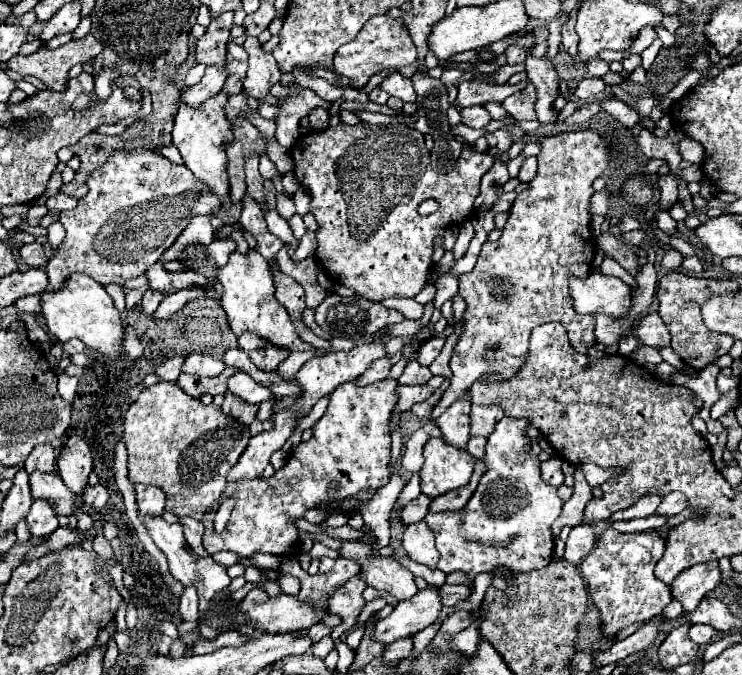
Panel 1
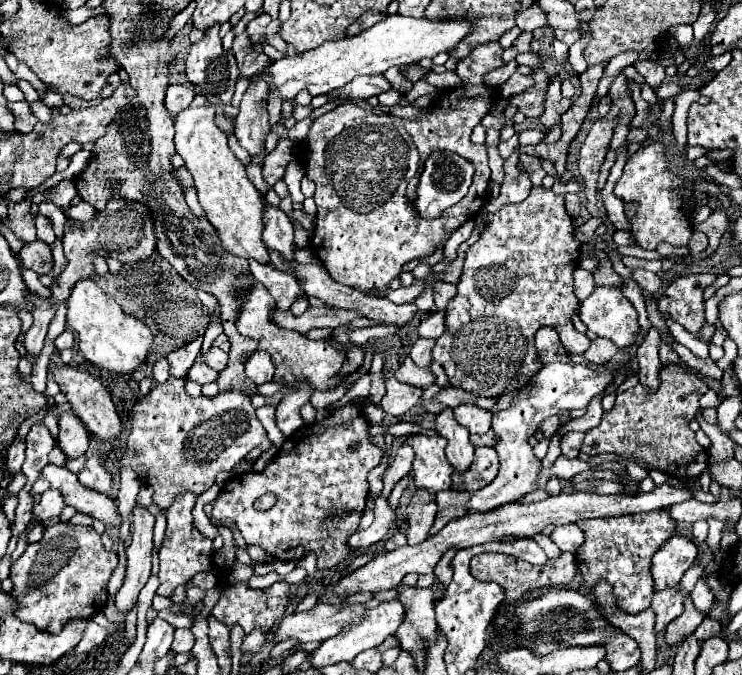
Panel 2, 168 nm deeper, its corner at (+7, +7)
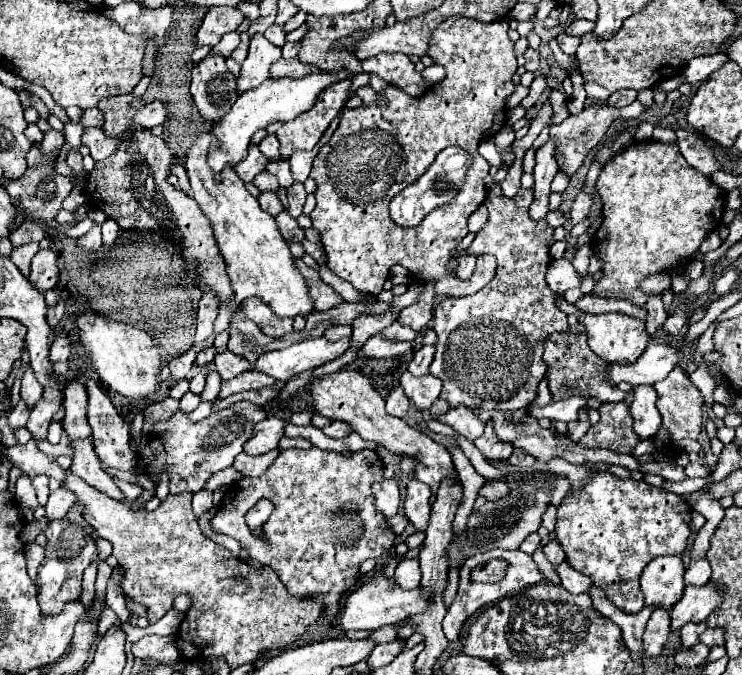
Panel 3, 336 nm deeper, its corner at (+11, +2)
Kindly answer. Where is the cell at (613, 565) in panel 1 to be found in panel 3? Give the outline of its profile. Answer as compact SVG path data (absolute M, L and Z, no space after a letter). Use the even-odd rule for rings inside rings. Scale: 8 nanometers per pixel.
M599 472L579 494L569 494L563 500L555 532L573 570L589 576L617 608L637 612L645 606L639 588L643 568L657 556L683 554L691 536L691 512L693 508L673 492Z

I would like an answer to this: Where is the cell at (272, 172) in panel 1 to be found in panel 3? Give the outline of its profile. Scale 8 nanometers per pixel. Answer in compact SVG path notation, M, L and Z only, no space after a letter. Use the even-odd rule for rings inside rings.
M281 212L277 218L277 224L279 224L279 232L281 236L287 240L287 242L303 242L305 240L305 232L299 228L297 220L289 216L289 212Z

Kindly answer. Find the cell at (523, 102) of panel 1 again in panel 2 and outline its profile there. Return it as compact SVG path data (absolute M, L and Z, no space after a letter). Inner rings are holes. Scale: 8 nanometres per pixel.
M539 69L539 71L533 71L531 77L535 79L535 85L525 89L523 93L515 93L509 97L509 103L513 107L517 107L525 117L539 117L541 111L543 111L543 97L545 97L545 91L547 91L547 83L549 83L549 75Z

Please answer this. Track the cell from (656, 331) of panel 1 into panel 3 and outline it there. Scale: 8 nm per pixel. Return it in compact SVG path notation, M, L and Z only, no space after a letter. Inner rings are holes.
M635 386L631 416L633 416L633 430L639 436L639 440L655 438L655 434L661 428L661 414L655 402L657 402L657 392L653 386Z

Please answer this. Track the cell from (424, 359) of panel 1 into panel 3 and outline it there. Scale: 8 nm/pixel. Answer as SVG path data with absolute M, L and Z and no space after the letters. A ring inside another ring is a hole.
M423 346L415 352L411 364L409 364L409 372L413 372L415 376L425 376L429 374L429 366L433 362L433 354L435 354L435 346Z

